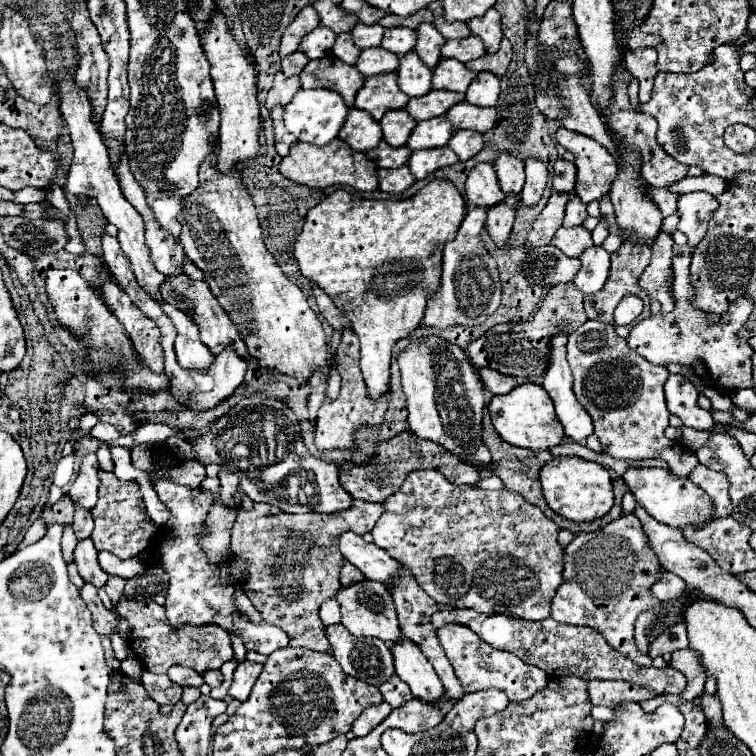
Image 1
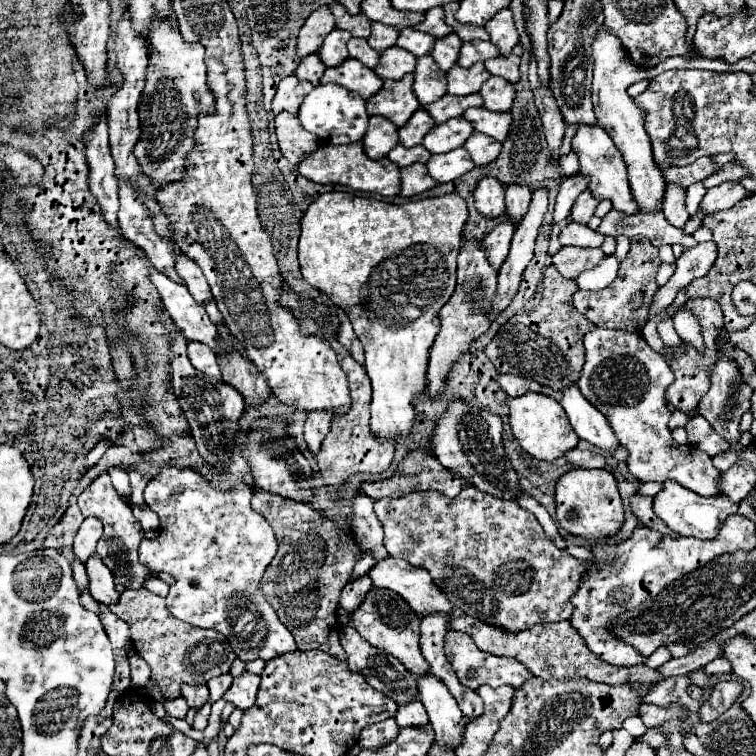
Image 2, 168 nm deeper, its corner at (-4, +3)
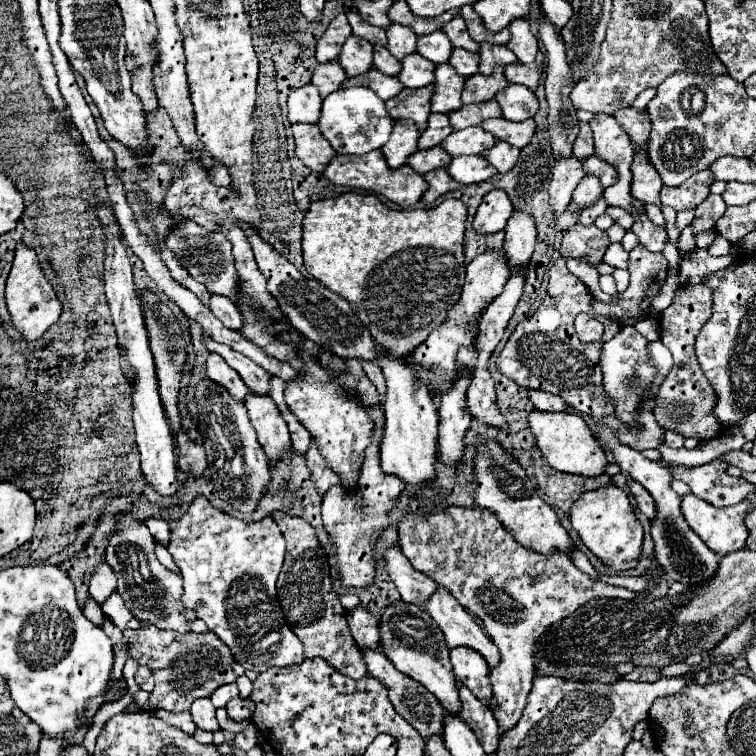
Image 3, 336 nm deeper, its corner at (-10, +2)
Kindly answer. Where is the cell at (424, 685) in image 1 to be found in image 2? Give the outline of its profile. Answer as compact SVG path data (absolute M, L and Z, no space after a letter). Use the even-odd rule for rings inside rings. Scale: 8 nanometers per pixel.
M426 675L418 679L420 701L424 703L430 725L436 733L436 741L442 743L446 749L454 749L462 743L462 731L466 727L464 715L458 709L458 703L446 691L446 685L440 683L436 677Z

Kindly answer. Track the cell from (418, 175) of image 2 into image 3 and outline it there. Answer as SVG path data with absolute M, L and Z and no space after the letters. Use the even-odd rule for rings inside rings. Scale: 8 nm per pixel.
M444 168L424 174L424 180L428 184L428 190L422 194L422 202L426 202L426 204L432 204L438 196L462 186L462 184L456 184L456 180L452 180Z

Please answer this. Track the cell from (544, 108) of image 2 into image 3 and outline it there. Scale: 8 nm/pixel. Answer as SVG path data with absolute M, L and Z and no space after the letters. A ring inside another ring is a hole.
M574 156L556 160L552 180L550 180L550 200L552 200L554 216L558 216L566 210L566 206L572 200L572 192L578 186L578 180L582 176L584 176L582 164Z

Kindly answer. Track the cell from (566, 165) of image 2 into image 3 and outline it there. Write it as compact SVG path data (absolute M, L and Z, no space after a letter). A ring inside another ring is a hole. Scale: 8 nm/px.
M580 124L580 134L576 136L574 142L574 156L578 160L584 160L594 154L594 144L592 144L592 130L588 124Z

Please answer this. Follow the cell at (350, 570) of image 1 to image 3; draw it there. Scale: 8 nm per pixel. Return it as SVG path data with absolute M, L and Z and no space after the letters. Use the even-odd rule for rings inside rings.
M356 606L346 616L352 638L360 648L378 648L380 634L378 634L378 618L364 606Z

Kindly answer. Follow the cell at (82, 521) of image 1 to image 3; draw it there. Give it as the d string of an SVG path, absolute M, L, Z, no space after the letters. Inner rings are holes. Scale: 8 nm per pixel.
M104 560L102 564L98 564L92 572L90 578L90 596L102 604L104 598L110 596L110 592L116 590L116 572L112 570L112 566Z

